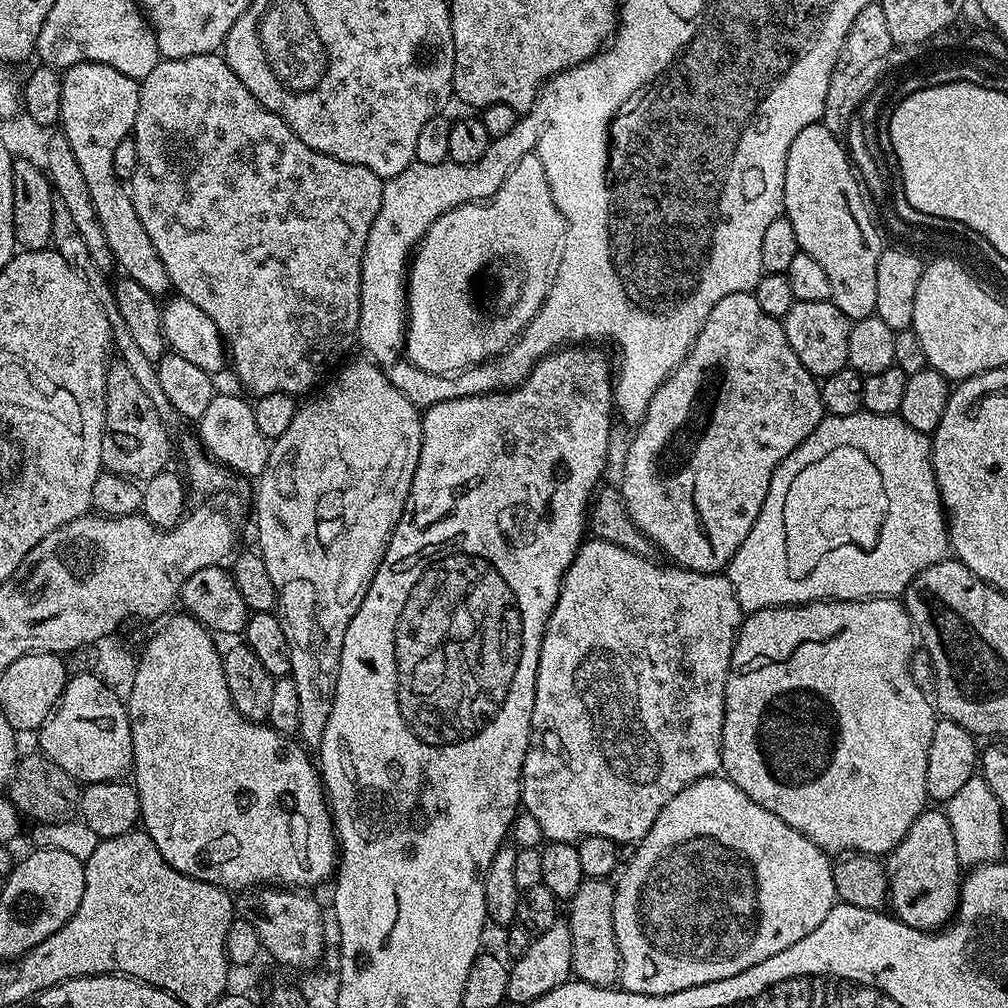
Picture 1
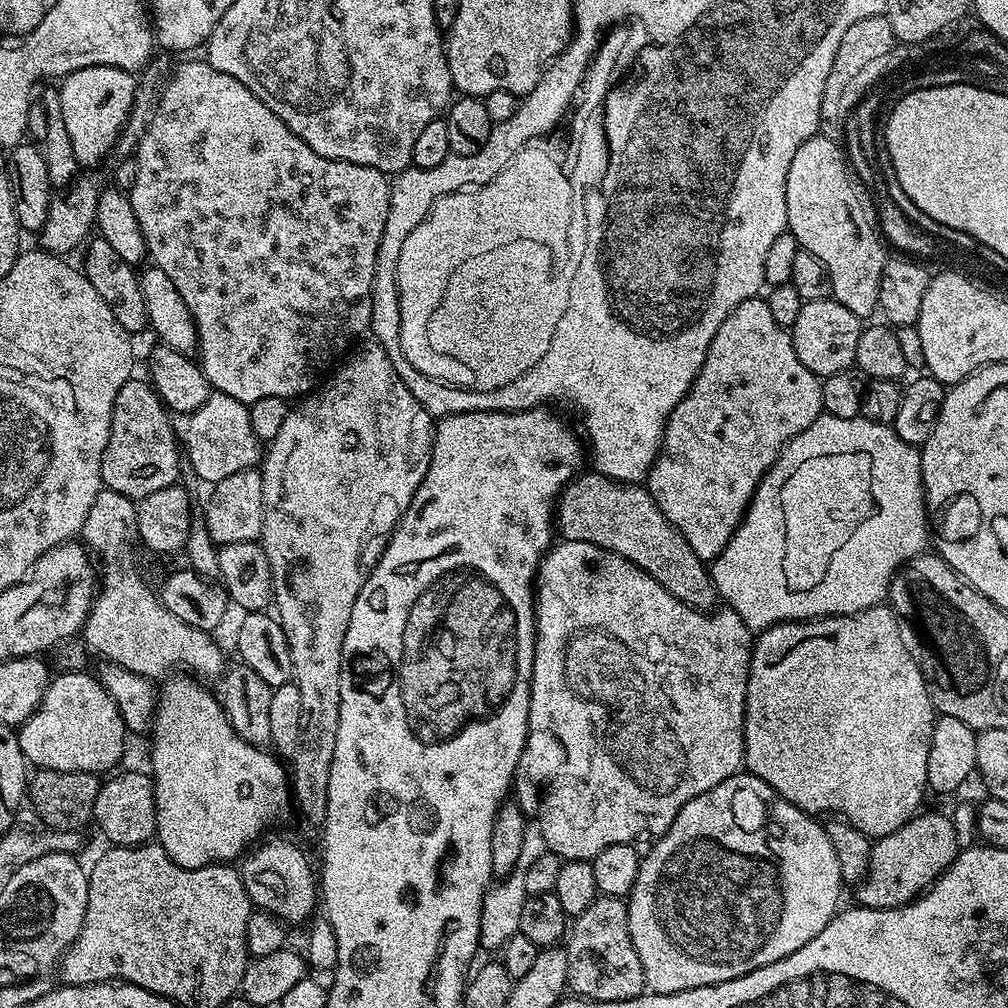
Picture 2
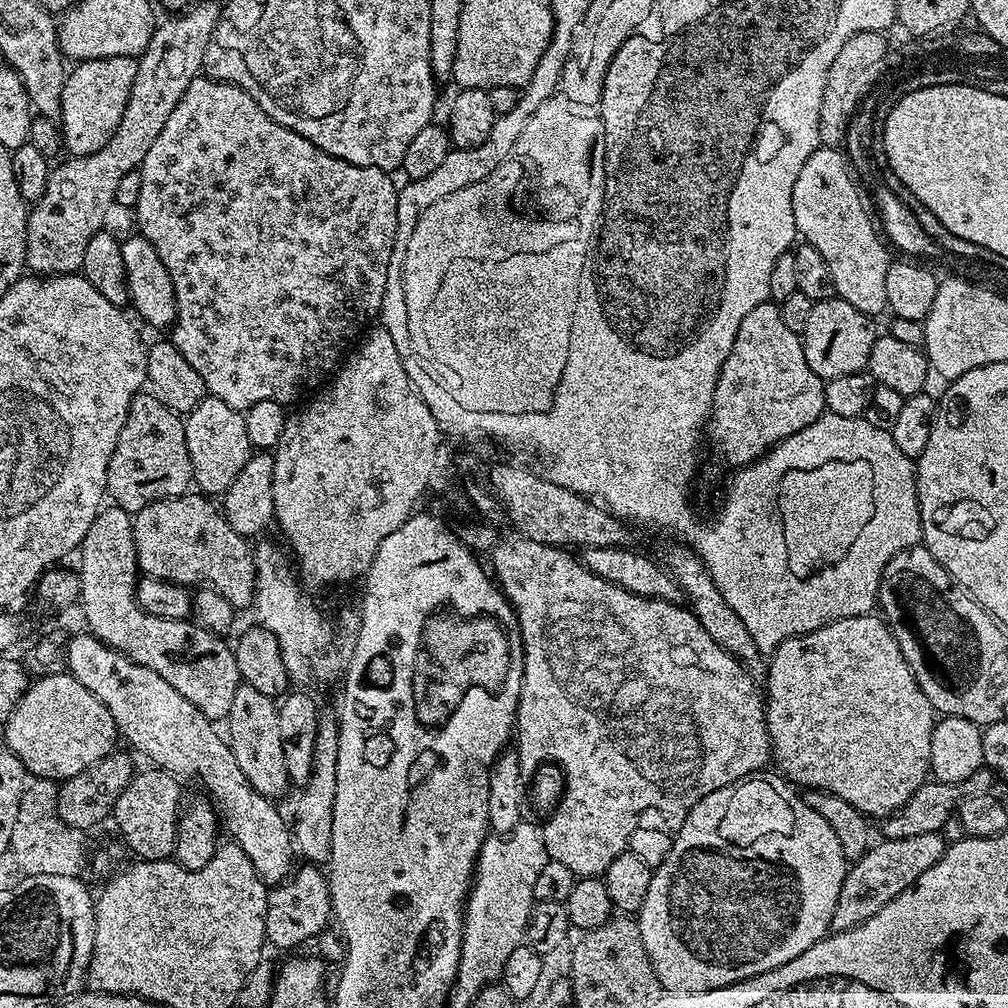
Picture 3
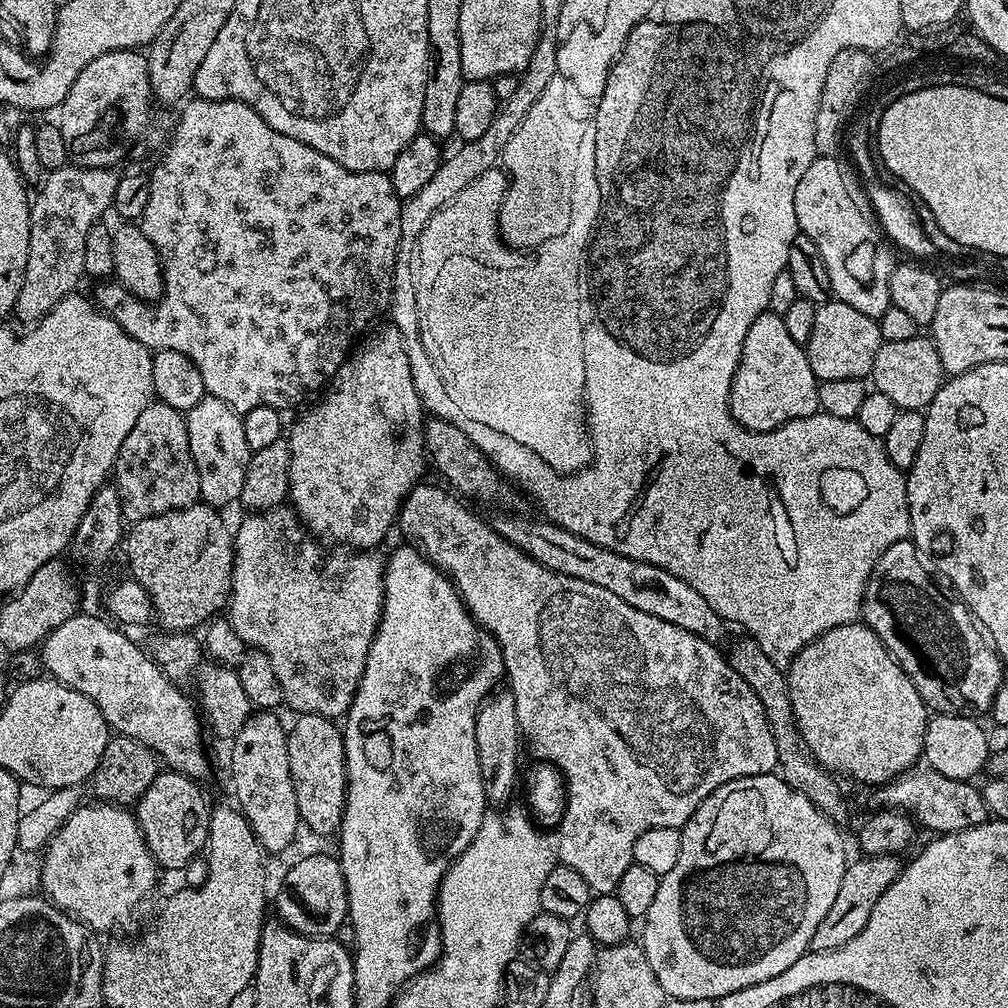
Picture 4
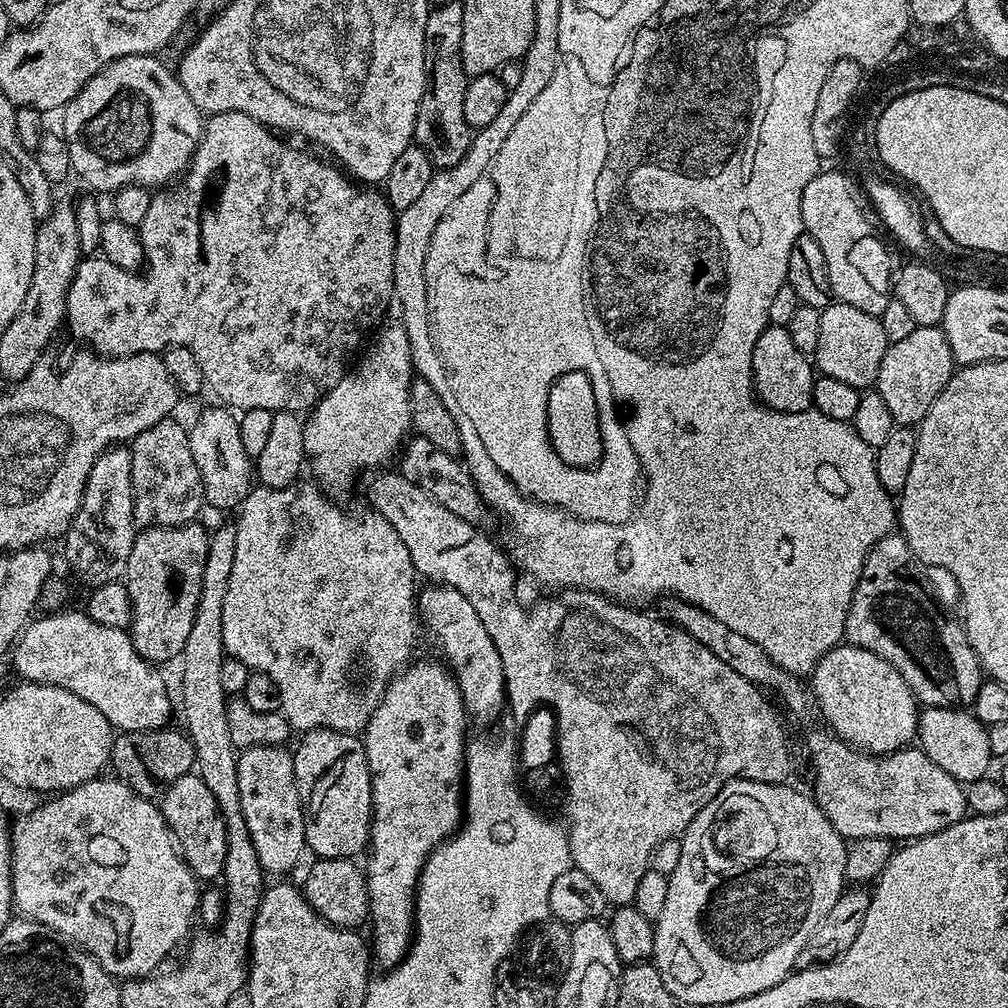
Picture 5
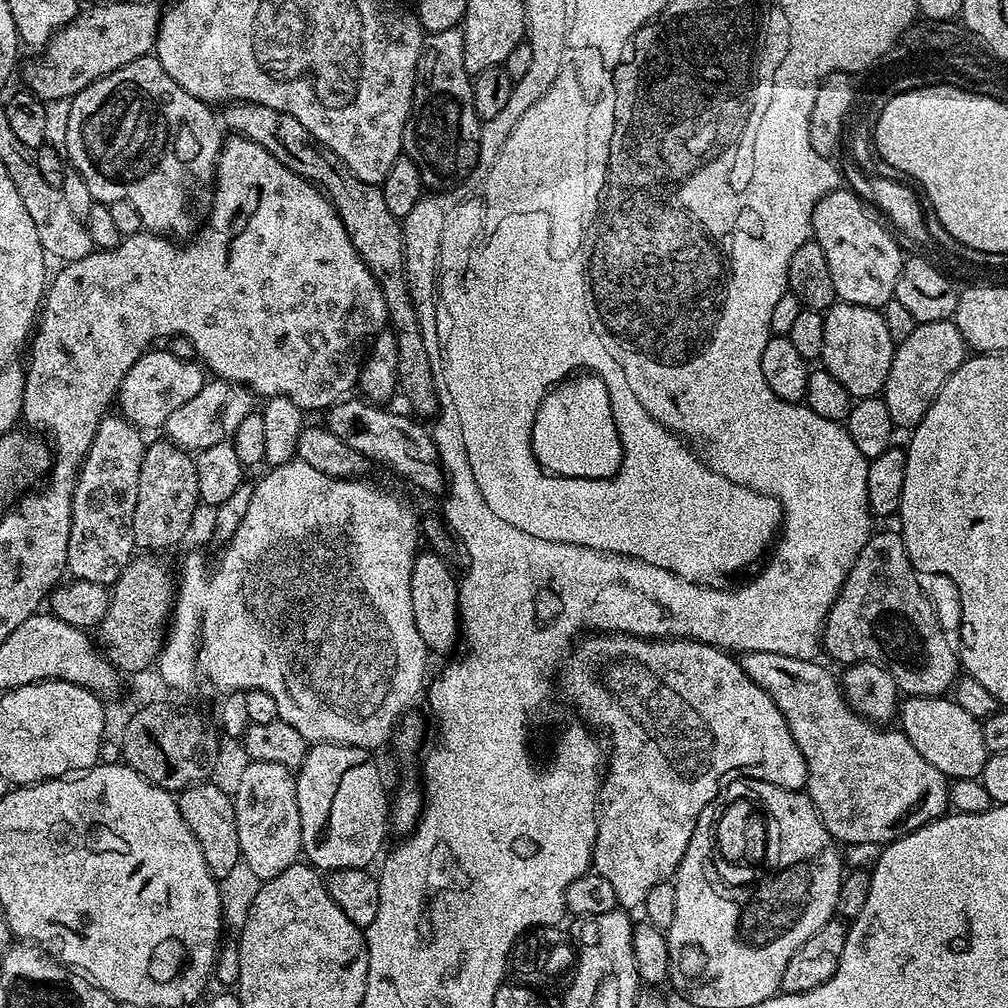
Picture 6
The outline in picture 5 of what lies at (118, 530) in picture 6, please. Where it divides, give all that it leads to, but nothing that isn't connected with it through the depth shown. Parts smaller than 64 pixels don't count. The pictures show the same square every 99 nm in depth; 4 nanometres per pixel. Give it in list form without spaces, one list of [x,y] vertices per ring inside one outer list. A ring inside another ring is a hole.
[[[124,446],[103,452],[91,467],[78,514],[65,532],[64,554],[71,570],[87,587],[117,583],[126,573],[137,527],[133,518],[132,455]]]

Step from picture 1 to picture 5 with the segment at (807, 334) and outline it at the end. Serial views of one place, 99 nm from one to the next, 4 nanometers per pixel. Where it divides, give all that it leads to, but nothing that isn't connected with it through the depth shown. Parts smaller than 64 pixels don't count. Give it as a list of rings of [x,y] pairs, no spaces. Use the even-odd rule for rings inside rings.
[[[834,302],[820,309],[820,317],[820,336],[814,353],[815,371],[861,390],[871,389],[878,378],[878,366],[882,366],[882,354],[886,354],[889,346],[879,316],[866,314],[866,310],[858,310],[858,306]]]

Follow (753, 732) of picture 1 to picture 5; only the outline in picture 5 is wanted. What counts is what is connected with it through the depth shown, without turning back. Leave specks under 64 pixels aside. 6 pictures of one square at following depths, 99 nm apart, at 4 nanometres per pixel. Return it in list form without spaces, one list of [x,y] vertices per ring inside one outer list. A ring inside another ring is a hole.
[[[841,642],[816,663],[811,680],[810,692],[814,704],[820,707],[821,718],[829,724],[825,725],[852,747],[882,756],[909,747],[917,739],[918,701],[902,674],[886,658]]]

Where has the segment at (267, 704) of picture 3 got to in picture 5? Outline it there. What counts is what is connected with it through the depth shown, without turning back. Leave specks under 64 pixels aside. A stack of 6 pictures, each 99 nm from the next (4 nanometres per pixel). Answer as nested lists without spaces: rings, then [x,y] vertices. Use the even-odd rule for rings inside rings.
[[[271,744],[270,746],[254,746],[253,748],[243,749],[237,755],[236,769],[238,770],[238,794],[240,795],[240,801],[242,802],[242,814],[246,818],[246,826],[250,830],[252,835],[252,841],[256,847],[256,853],[260,859],[260,867],[264,869],[265,873],[276,875],[276,878],[280,878],[283,872],[288,872],[296,863],[300,860],[300,855],[305,855],[306,841],[304,839],[304,809],[300,806],[300,795],[298,794],[298,786],[296,785],[296,779],[294,778],[294,762],[292,761],[292,752],[287,747],[279,744]]]

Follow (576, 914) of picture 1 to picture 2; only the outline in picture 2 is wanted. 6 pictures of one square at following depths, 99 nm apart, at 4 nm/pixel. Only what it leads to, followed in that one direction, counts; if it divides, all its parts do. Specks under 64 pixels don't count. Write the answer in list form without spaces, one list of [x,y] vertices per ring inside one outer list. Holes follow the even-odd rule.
[[[597,895],[594,902],[590,902],[590,906],[586,906],[586,910],[582,910],[582,914],[578,914],[571,921],[570,927],[566,932],[566,943],[563,945],[566,954],[566,962],[568,963],[568,988],[571,989],[581,1000],[597,1000],[598,1002],[618,1002],[619,1000],[634,1000],[637,996],[645,991],[644,975],[642,974],[642,962],[638,962],[638,950],[634,950],[634,942],[630,938],[630,922],[628,921],[627,903],[619,896],[602,896]]]

